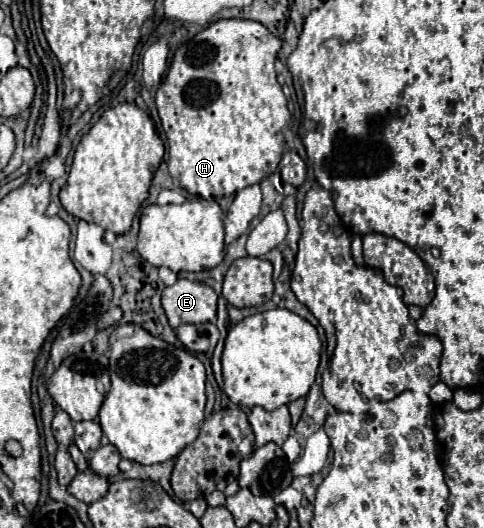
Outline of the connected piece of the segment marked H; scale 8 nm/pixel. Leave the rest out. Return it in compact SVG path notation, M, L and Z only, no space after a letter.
M220 19L178 47L168 75L156 93L156 107L168 139L168 171L182 189L202 199L234 195L272 175L284 151L284 129L290 121L286 97L276 79L274 61L282 41L262 23Z

